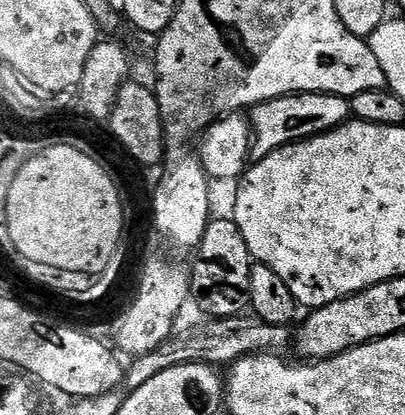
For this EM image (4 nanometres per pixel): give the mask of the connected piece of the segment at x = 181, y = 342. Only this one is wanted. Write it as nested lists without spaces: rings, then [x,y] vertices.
[[[237,317],[234,319],[214,319],[209,318],[200,327],[194,328],[194,330],[190,332],[186,332],[184,334],[173,334],[171,338],[165,341],[164,344],[160,345],[158,348],[154,349],[153,352],[146,353],[145,355],[137,355],[135,358],[131,360],[127,364],[125,373],[124,373],[124,382],[122,384],[123,390],[125,392],[133,391],[134,389],[138,389],[142,385],[146,385],[146,381],[150,381],[150,377],[158,377],[158,373],[163,373],[166,369],[174,369],[174,365],[186,365],[187,363],[210,363],[213,365],[221,365],[220,363],[225,363],[225,365],[231,365],[237,363],[239,359],[245,359],[248,355],[258,355],[261,353],[271,352],[273,349],[280,349],[276,347],[284,347],[288,343],[290,343],[290,331],[288,327],[275,327],[274,325],[270,325],[269,323],[264,323],[260,319],[255,317]]]

